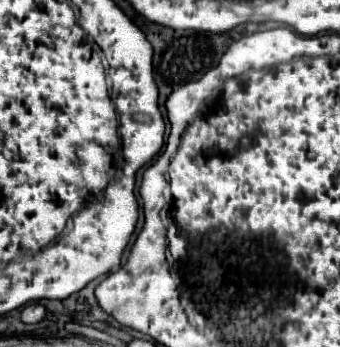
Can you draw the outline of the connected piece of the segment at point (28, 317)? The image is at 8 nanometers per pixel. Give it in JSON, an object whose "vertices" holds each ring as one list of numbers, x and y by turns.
{"vertices":[[32,303,32,305,26,305,20,313,20,319,22,323,38,323,42,317,46,315,46,309,38,303]]}

